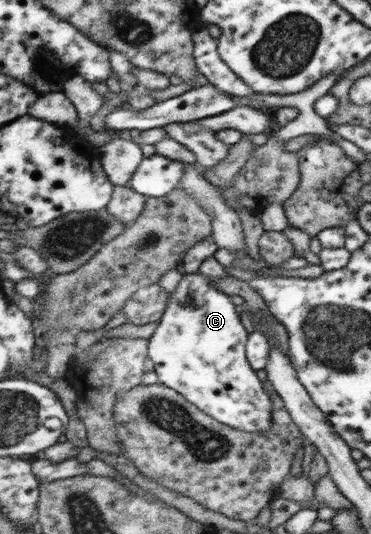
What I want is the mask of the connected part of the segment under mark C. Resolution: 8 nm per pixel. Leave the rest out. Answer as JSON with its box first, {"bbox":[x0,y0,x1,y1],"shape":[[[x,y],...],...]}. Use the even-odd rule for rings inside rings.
{"bbox":[147,273,273,433],"shape":[[[197,273],[184,274],[173,293],[168,293],[168,307],[159,318],[158,327],[149,338],[147,356],[154,362],[160,383],[174,389],[219,423],[246,432],[268,433],[272,430],[273,406],[263,382],[256,376],[246,356],[248,332],[240,322],[231,296],[216,289],[214,283]]]}

